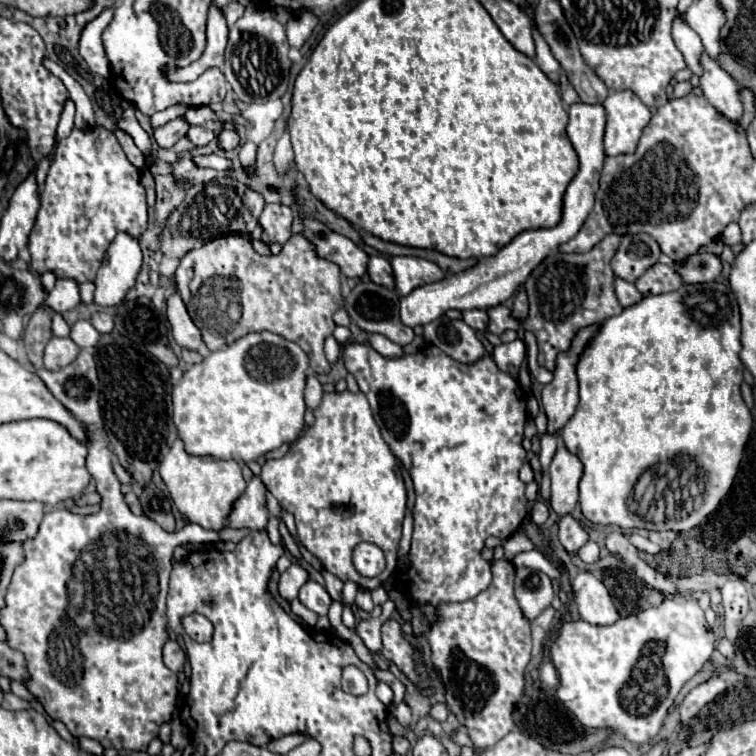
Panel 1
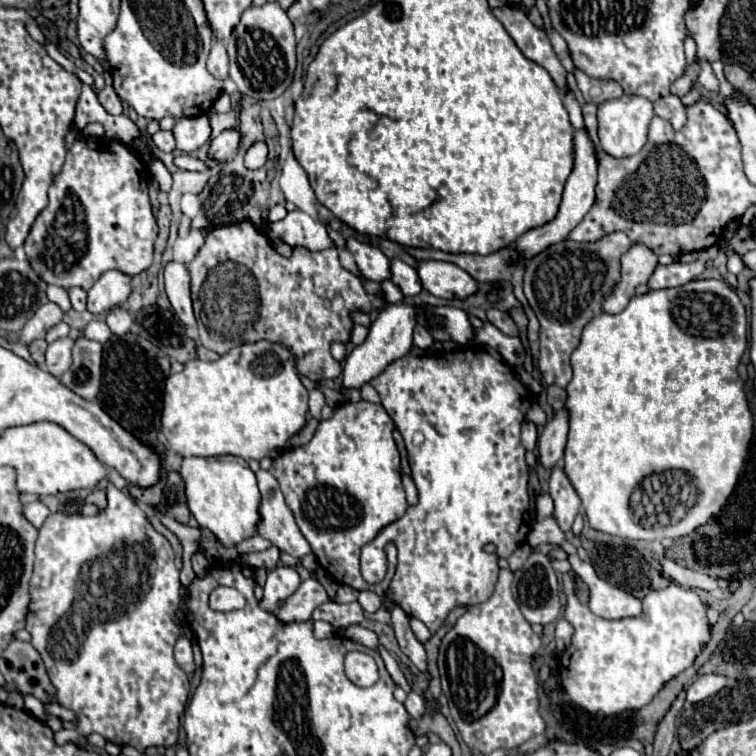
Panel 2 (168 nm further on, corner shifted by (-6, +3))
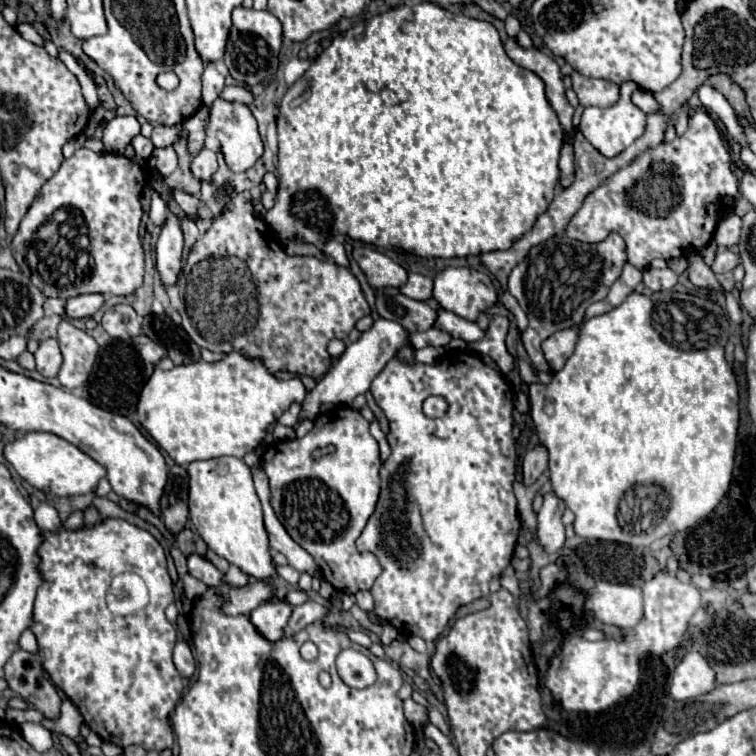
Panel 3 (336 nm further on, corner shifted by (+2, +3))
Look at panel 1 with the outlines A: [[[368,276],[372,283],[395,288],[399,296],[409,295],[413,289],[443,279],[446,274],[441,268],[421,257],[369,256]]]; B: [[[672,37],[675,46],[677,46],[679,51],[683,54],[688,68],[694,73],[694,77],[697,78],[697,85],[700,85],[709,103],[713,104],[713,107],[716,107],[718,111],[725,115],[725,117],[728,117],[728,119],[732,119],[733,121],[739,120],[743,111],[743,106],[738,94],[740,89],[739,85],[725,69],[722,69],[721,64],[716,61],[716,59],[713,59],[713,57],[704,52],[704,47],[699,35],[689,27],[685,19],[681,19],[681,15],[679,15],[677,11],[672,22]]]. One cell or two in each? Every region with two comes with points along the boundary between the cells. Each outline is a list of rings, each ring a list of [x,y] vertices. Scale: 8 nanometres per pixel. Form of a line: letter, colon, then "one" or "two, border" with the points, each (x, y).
A: two, border (389, 257), (389, 267), (392, 272), (394, 287)
B: two, border (703, 52), (699, 56), (700, 75), (696, 77)

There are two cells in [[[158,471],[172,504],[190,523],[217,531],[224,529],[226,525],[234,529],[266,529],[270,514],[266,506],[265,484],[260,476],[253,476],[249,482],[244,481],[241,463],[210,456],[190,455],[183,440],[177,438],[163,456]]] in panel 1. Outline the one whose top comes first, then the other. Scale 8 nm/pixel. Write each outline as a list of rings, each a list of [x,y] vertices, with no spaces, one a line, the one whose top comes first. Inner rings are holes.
[[[183,440],[173,441],[158,465],[158,471],[165,484],[172,504],[190,523],[206,529],[220,531],[226,526],[226,517],[233,502],[244,493],[248,482],[243,480],[241,463],[210,456],[197,456],[187,453]]]
[[[253,476],[226,517],[226,525],[234,529],[262,531],[267,527],[270,514],[266,506],[266,487],[260,476]]]

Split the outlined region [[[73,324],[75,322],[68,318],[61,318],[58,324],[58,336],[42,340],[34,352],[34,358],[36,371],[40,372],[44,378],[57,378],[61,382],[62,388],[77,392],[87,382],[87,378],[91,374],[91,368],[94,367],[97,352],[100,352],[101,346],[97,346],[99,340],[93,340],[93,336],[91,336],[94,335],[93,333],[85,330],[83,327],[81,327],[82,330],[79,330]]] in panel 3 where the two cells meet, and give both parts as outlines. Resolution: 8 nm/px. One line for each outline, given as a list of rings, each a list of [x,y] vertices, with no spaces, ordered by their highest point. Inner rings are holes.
[[[61,318],[58,324],[58,336],[63,365],[56,377],[61,382],[61,387],[66,390],[77,392],[87,382],[91,368],[94,367],[99,340],[93,340],[93,333],[81,327],[75,328],[75,322],[68,318]]]
[[[56,338],[42,340],[34,352],[34,358],[36,371],[40,372],[44,378],[53,379],[58,376],[59,369],[63,365],[63,358]]]

